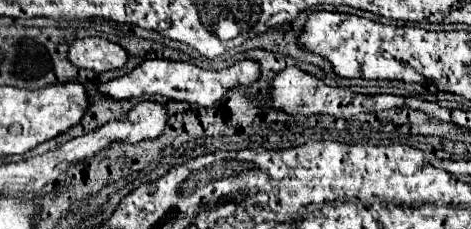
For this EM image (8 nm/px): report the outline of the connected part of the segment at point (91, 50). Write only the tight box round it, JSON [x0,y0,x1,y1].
[68,38,128,72]

